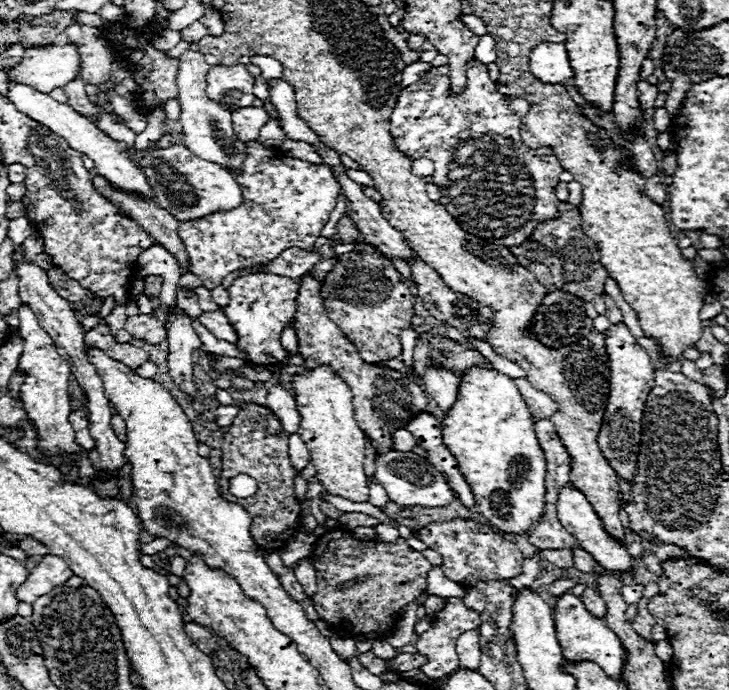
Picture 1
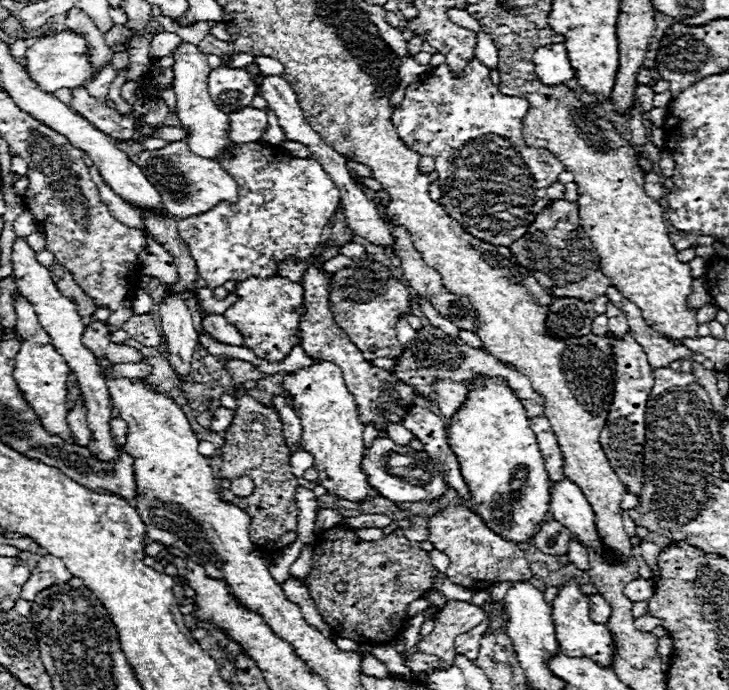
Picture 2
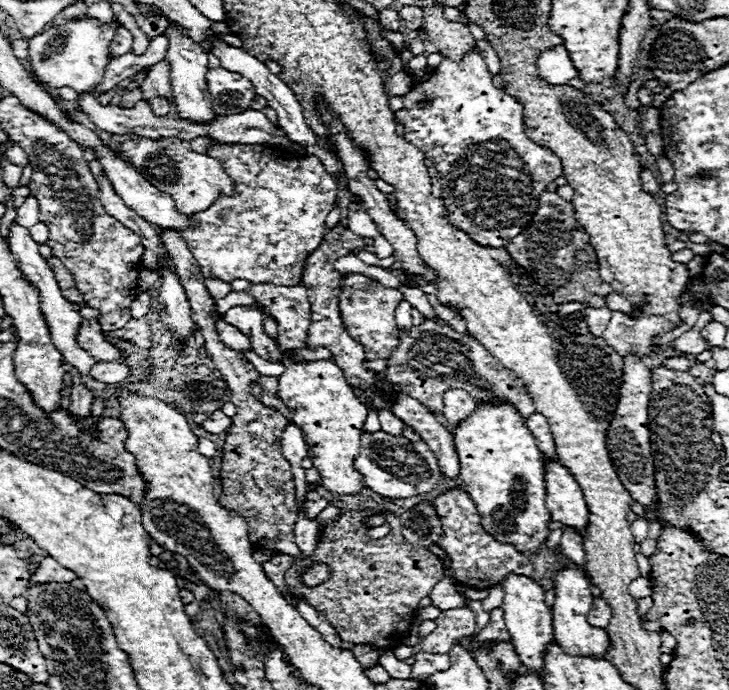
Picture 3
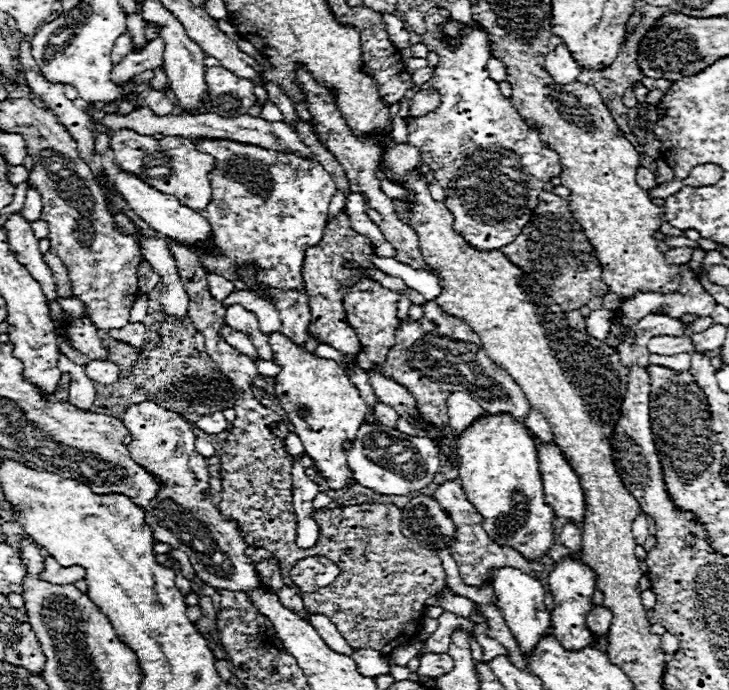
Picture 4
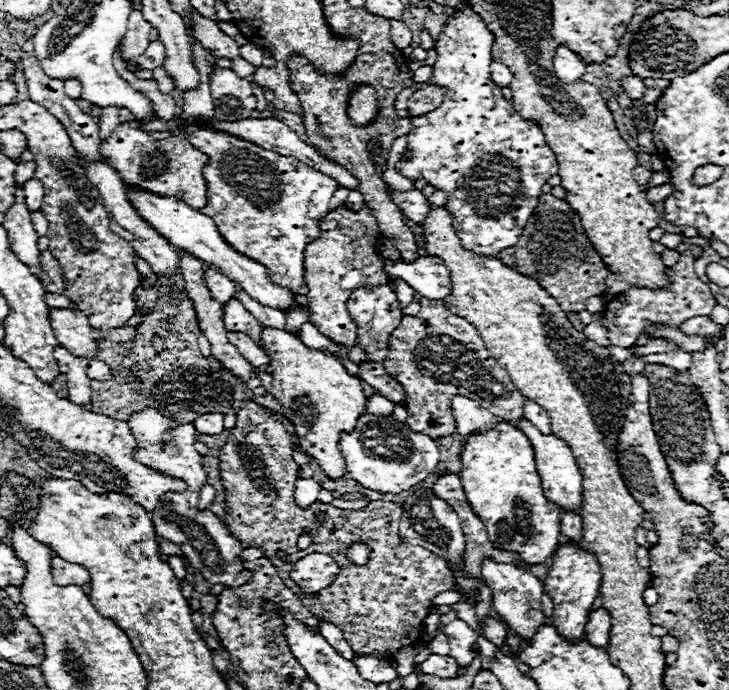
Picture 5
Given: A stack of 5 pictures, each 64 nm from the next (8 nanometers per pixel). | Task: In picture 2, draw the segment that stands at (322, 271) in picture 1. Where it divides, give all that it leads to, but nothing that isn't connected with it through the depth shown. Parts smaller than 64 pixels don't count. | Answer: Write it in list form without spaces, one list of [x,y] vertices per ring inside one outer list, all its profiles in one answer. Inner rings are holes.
[[[339,254],[337,257],[334,257],[328,261],[326,261],[323,265],[323,269],[327,273],[333,274],[342,268],[346,268],[348,266],[352,266],[353,260],[348,258],[342,254]]]

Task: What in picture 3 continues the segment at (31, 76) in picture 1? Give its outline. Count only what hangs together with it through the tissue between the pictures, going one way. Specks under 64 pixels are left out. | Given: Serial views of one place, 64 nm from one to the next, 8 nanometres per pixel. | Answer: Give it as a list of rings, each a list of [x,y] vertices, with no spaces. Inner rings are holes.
[[[92,18],[80,22],[68,22],[60,28],[48,28],[46,32],[30,38],[28,58],[36,78],[46,88],[62,88],[70,86],[78,94],[92,92],[94,86],[102,80],[104,66],[108,62],[108,40],[114,36],[118,22],[112,22],[108,28],[100,28]]]

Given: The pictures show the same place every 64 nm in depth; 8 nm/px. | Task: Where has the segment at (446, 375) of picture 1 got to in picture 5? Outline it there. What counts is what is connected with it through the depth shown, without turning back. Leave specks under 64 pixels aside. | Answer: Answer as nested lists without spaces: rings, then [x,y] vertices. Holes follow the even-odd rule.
[[[456,396],[452,402],[452,416],[456,420],[456,432],[462,436],[468,436],[472,432],[484,432],[488,430],[498,418],[490,414],[486,408],[476,404],[474,400],[466,396]]]

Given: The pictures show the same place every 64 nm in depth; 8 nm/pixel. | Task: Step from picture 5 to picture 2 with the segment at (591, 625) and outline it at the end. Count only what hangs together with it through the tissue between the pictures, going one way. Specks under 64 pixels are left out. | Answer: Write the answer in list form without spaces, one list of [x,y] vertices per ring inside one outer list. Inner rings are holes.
[[[588,594],[588,606],[590,606],[590,618],[594,622],[604,622],[610,616],[610,606],[600,594]]]

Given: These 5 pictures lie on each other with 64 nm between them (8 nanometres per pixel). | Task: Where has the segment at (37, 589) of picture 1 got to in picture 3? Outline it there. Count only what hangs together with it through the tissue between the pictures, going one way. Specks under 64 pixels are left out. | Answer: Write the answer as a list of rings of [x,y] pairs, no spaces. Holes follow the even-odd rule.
[[[46,556],[38,562],[38,568],[34,570],[28,586],[32,584],[48,584],[48,582],[72,582],[74,578],[78,578],[72,570],[62,568],[52,556]]]

